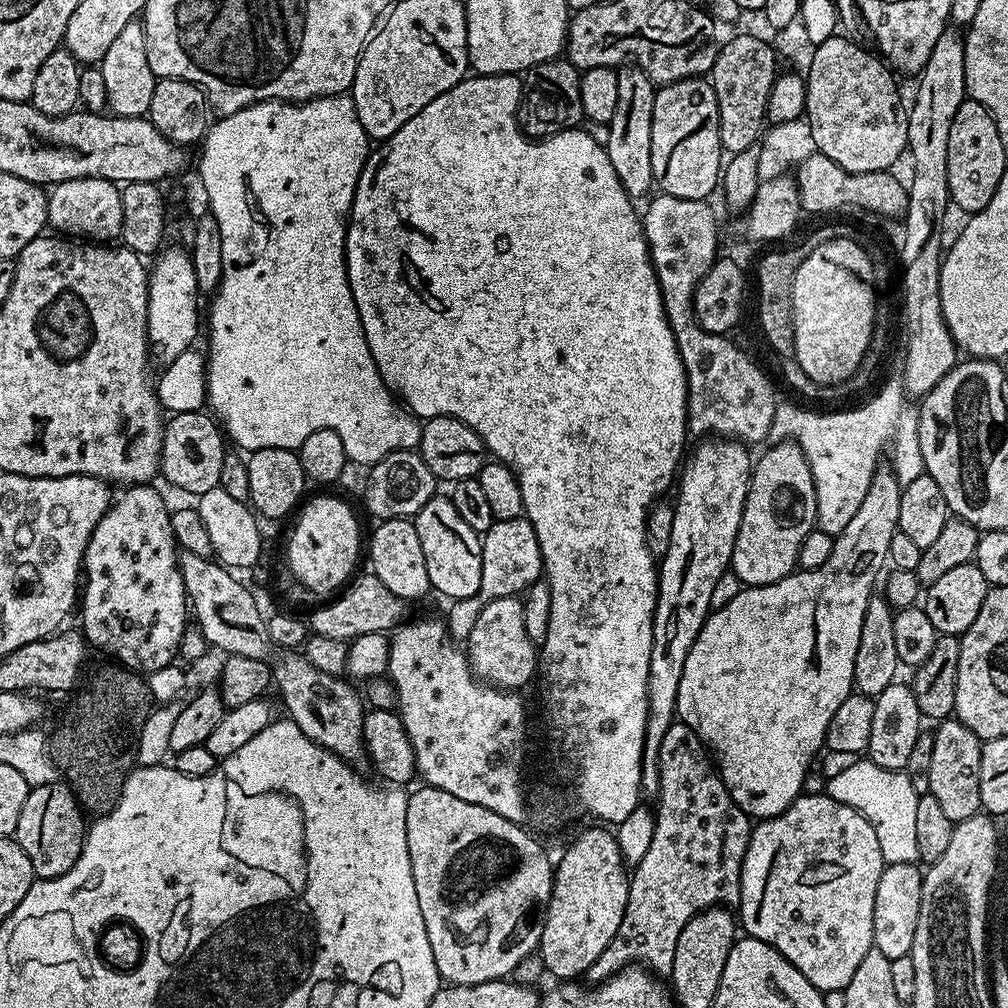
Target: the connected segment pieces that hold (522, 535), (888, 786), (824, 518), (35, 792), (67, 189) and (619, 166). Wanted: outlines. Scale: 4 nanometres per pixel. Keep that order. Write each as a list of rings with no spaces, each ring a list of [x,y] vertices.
[[[528,518],[496,520],[490,530],[483,533],[480,545],[482,558],[481,581],[478,590],[470,598],[453,601],[446,615],[446,630],[449,637],[457,642],[466,642],[477,625],[482,610],[494,601],[495,598],[504,598],[521,595],[543,575],[541,547],[538,546],[537,534]]]
[[[837,748],[825,751],[823,760],[825,774],[832,776],[828,780],[826,795],[858,810],[858,814],[862,814],[866,822],[874,826],[885,865],[916,864],[920,860],[916,811],[921,793],[914,790],[914,782],[910,782],[907,771],[886,770],[873,760],[858,758]]]
[[[896,378],[886,381],[877,390],[876,396],[870,397],[865,404],[848,408],[845,412],[807,412],[796,404],[777,403],[770,436],[776,442],[797,444],[802,450],[814,478],[819,531],[835,538],[846,522],[854,518],[858,506],[862,506],[862,498],[866,498],[866,490],[870,490],[872,475],[881,463],[880,455],[891,440],[896,447],[892,452],[893,465],[923,465],[918,442],[919,421],[917,405],[904,391],[903,379]]]
[[[55,782],[38,785],[29,791],[26,806],[22,806],[22,818],[18,818],[16,843],[22,846],[26,858],[30,858],[33,873],[41,880],[53,880],[78,862],[84,849],[86,835],[85,813],[76,800],[76,793],[67,783]]]
[[[98,178],[70,179],[53,185],[47,197],[48,224],[51,229],[54,228],[53,231],[70,238],[103,244],[119,237],[122,202],[119,187],[113,181]]]
[[[632,62],[625,63],[617,71],[616,77],[618,78],[618,110],[614,110],[614,118],[608,124],[610,128],[608,157],[614,165],[614,174],[618,174],[618,182],[622,182],[629,196],[647,197],[648,187],[651,189],[654,184],[650,166],[650,134],[657,85],[653,84],[652,79]]]

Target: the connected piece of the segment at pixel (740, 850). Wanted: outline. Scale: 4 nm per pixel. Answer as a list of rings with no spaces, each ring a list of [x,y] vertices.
[[[675,722],[666,731],[660,750],[658,800],[660,809],[657,807],[654,812],[654,842],[650,842],[646,858],[642,858],[642,862],[638,862],[631,873],[622,926],[618,926],[618,934],[614,934],[610,946],[598,954],[594,966],[588,968],[587,979],[592,979],[589,981],[603,982],[614,973],[639,964],[656,974],[671,973],[678,936],[696,913],[713,906],[736,906],[740,903],[742,862],[746,858],[754,824],[736,805],[734,798],[730,798],[717,765],[695,728]]]

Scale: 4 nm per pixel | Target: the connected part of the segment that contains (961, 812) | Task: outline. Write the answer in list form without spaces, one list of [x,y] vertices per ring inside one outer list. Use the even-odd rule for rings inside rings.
[[[955,718],[941,720],[934,728],[934,755],[930,758],[930,786],[928,792],[938,798],[946,818],[952,820],[953,825],[961,824],[966,818],[977,815],[981,811],[980,791],[978,790],[978,769],[982,767],[982,741],[971,732],[968,727]]]

